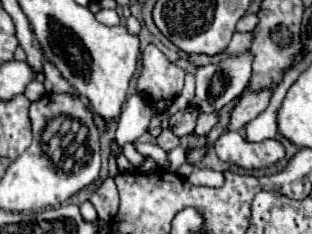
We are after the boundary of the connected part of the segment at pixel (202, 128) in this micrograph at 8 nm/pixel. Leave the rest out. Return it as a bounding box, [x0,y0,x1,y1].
[196,111,218,135]

